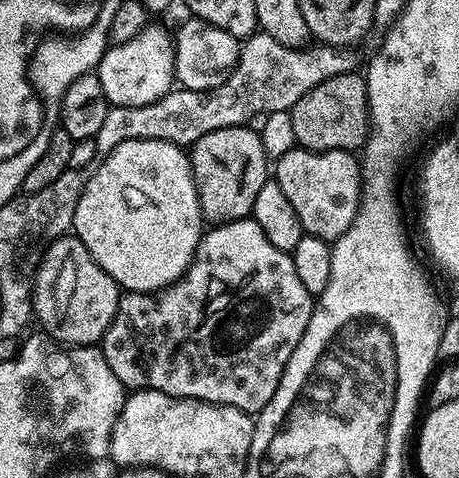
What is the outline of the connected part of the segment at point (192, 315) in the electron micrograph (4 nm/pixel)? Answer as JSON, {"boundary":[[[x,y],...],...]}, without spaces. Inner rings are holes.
{"boundary":[[[250,217],[239,219],[233,223],[221,223],[205,230],[200,237],[196,256],[192,259],[188,270],[171,287],[165,287],[157,295],[142,291],[129,291],[121,294],[114,321],[109,325],[108,332],[102,340],[102,350],[110,369],[114,369],[114,377],[118,377],[118,381],[122,381],[125,388],[161,391],[174,397],[201,399],[207,403],[226,405],[239,411],[259,413],[270,401],[270,397],[274,397],[274,389],[278,389],[278,381],[282,381],[286,361],[290,361],[290,353],[298,349],[298,341],[302,341],[302,333],[306,333],[306,325],[310,325],[313,306],[314,297],[298,278],[291,254],[282,249],[274,249],[266,233],[262,233],[262,229]]]}

